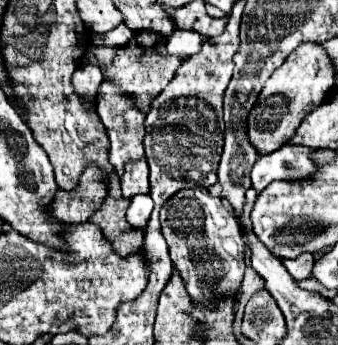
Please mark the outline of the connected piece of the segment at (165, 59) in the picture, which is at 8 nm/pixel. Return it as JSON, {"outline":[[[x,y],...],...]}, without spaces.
{"outline":[[[144,29],[136,31],[124,47],[118,47],[118,53],[114,55],[112,63],[102,65],[100,69],[104,71],[108,81],[114,81],[114,85],[118,85],[124,97],[134,99],[134,105],[138,105],[142,113],[148,113],[152,99],[158,97],[162,89],[172,81],[182,61],[186,61],[186,55],[170,55],[166,51],[166,37],[162,37],[160,33],[150,33],[150,29]]]}

